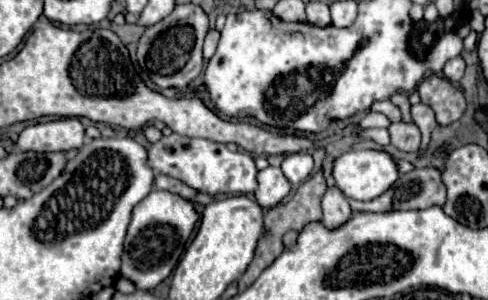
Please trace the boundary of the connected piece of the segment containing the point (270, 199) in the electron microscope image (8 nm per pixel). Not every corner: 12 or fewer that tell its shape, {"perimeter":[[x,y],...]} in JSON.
{"perimeter":[[280,167],[258,171],[256,201],[270,209],[288,193]]}

